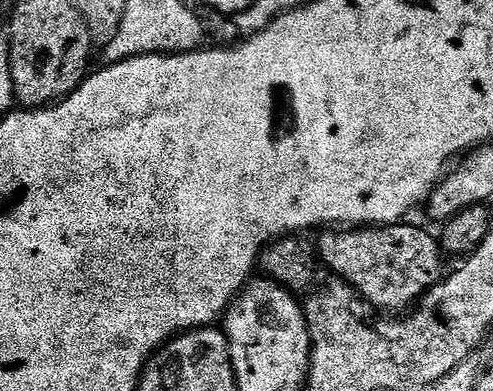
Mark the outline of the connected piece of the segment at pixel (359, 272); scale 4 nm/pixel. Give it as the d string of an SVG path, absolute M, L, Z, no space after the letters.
M406 224L322 231L317 234L316 252L321 264L325 268L327 265L337 280L352 286L375 310L394 315L421 301L444 276L444 250L439 238L418 225Z

